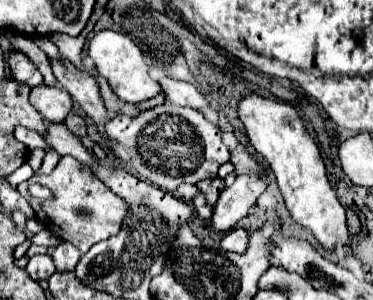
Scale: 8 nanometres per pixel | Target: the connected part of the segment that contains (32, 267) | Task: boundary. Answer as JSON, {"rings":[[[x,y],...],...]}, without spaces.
{"rings":[[[42,254],[42,256],[32,256],[32,258],[28,260],[28,264],[26,264],[26,268],[24,268],[24,270],[28,272],[30,280],[34,280],[34,282],[48,280],[48,278],[56,272],[54,262],[52,262],[52,258],[50,258],[48,254]]]}

